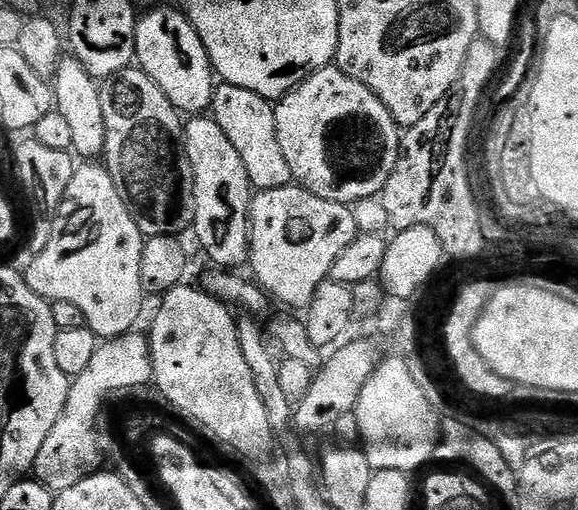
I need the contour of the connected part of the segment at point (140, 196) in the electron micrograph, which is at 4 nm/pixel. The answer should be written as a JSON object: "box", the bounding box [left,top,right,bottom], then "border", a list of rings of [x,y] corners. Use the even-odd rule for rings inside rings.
{"box":[100,65,196,237],"border":[[[134,65],[124,68],[120,73],[111,75],[109,79],[101,80],[100,105],[104,108],[104,133],[106,134],[106,140],[104,141],[104,166],[107,173],[112,177],[112,181],[120,193],[120,197],[124,201],[128,213],[132,213],[132,221],[136,221],[136,225],[142,231],[143,236],[146,237],[151,235],[181,236],[183,234],[182,230],[184,230],[185,227],[187,230],[187,228],[193,224],[194,210],[196,209],[194,174],[192,173],[192,165],[186,156],[183,116],[174,108],[172,101],[168,101],[168,97],[164,97],[164,89],[160,89],[160,85],[156,85],[156,81],[152,81],[152,77],[148,77],[148,73],[144,73]]]}

